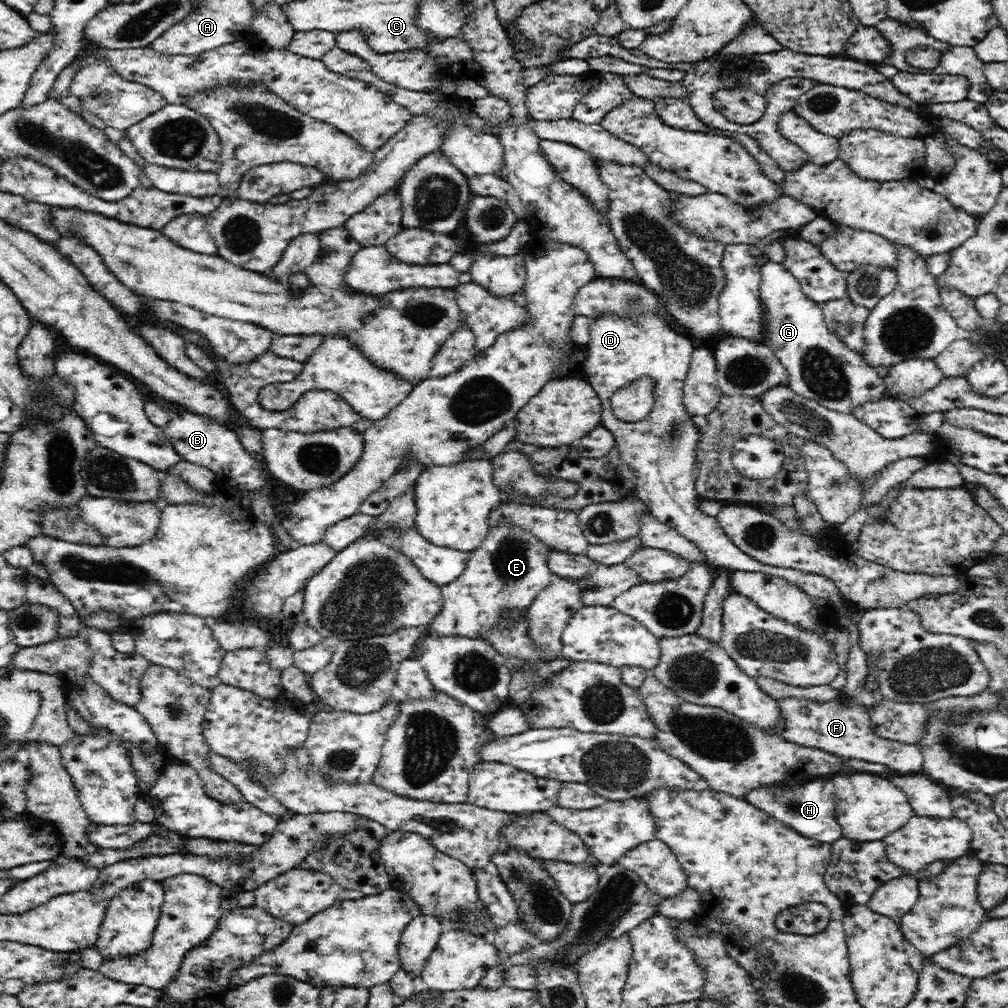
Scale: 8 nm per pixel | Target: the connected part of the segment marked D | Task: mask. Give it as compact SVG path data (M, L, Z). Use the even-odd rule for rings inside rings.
M602 316L600 319L592 321L588 346L590 355L584 360L584 372L589 377L589 384L596 390L600 401L602 401L602 406L604 407L603 426L620 441L620 446L618 447L621 448L622 457L637 472L638 489L636 494L650 506L653 516L664 524L668 524L680 531L686 538L698 543L702 551L708 555L711 567L726 567L731 571L764 571L780 575L790 582L796 583L804 592L813 596L814 600L817 600L823 607L835 610L840 605L849 615L851 608L841 604L842 595L833 578L818 573L804 572L798 568L775 567L756 560L753 556L742 552L730 540L730 537L723 531L717 517L708 516L700 510L700 498L695 490L694 462L694 447L699 436L696 433L697 427L691 422L691 416L684 411L682 404L683 387L697 347L696 344L692 344L686 336L679 335L670 328L665 328L661 324L661 320L658 320L655 316L648 316L640 323L634 324L627 320ZM640 379L650 380L650 383L654 385L651 394L651 399L653 400L651 412L646 418L632 423L621 420L613 412L611 400L622 388L630 387Z

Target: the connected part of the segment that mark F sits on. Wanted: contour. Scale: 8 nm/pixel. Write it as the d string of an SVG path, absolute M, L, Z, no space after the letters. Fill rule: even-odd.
M840 693L836 699L827 701L797 696L785 696L775 701L777 720L769 729L791 743L814 746L845 759L858 758L864 762L886 764L900 772L918 772L923 768L921 747L895 742L880 735L874 727L872 711L856 697Z

